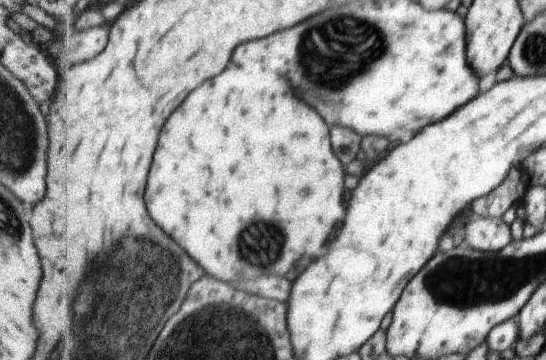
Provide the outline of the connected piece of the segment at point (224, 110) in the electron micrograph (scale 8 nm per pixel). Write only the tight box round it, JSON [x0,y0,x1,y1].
[146,62,346,281]

